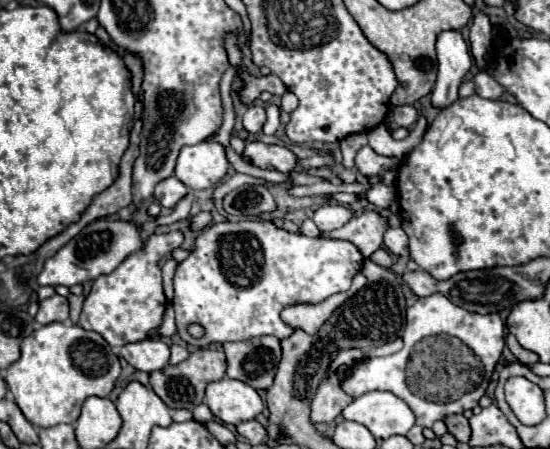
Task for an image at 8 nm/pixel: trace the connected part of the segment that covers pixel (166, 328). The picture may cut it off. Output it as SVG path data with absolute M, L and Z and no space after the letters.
M167 304L167 310L165 310L165 318L163 318L163 324L159 328L159 334L161 336L173 336L177 332L177 326L175 326L175 314L173 314L173 306Z

